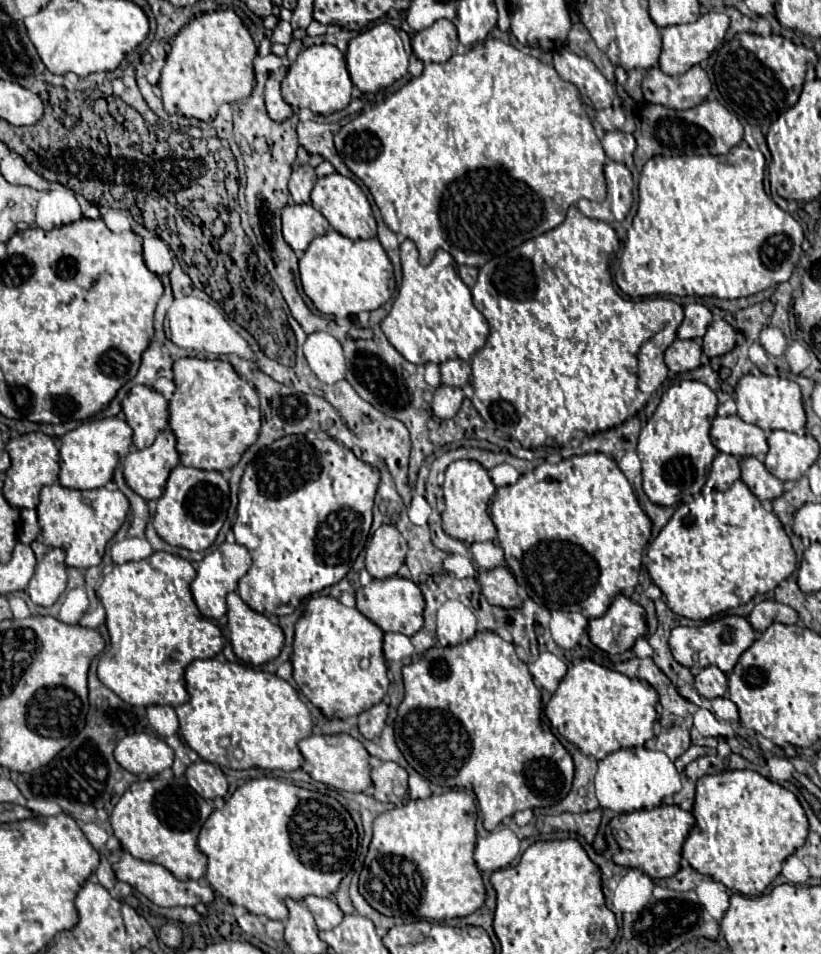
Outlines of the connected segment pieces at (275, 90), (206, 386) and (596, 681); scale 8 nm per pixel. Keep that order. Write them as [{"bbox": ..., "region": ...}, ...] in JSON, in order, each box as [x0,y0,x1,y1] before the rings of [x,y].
[{"bbox":[264,68,292,122],"region":[[[280,68],[276,74],[272,74],[266,82],[266,92],[264,92],[268,116],[276,122],[282,122],[282,120],[292,116],[292,108],[280,96],[280,82],[282,82],[284,76],[286,76],[286,68]]]},{"bbox":[170,358,260,470],"region":[[[180,358],[174,364],[176,392],[170,400],[170,430],[176,434],[180,462],[200,470],[226,470],[240,462],[240,456],[256,442],[260,434],[260,400],[256,390],[242,380],[236,370],[222,360]]]},{"bbox":[546,658,658,760],"region":[[[586,658],[568,668],[558,690],[546,704],[546,716],[568,742],[576,744],[586,756],[602,760],[620,748],[644,746],[654,736],[656,704],[658,694],[648,682],[628,678]]]}]

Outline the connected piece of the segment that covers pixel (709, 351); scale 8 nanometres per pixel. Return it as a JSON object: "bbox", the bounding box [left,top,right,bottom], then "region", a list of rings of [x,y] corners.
{"bbox":[702,320,736,358],"region":[[[716,320],[708,326],[708,332],[702,342],[702,350],[708,358],[724,356],[736,346],[736,330],[726,320]]]}

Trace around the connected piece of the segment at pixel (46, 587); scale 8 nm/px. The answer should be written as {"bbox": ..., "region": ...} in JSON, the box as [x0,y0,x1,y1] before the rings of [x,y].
{"bbox":[28,548,66,606],"region":[[[50,548],[38,562],[36,572],[28,586],[28,596],[34,604],[52,606],[66,588],[66,564],[64,550]]]}

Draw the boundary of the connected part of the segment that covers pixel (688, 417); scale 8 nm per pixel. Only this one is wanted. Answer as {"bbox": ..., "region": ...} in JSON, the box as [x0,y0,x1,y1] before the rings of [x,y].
{"bbox":[638,380,718,506],"region":[[[682,380],[662,394],[656,412],[642,428],[638,438],[642,487],[650,502],[660,506],[674,506],[702,490],[710,474],[712,460],[718,454],[708,434],[710,424],[716,416],[716,408],[718,398],[704,382]]]}

